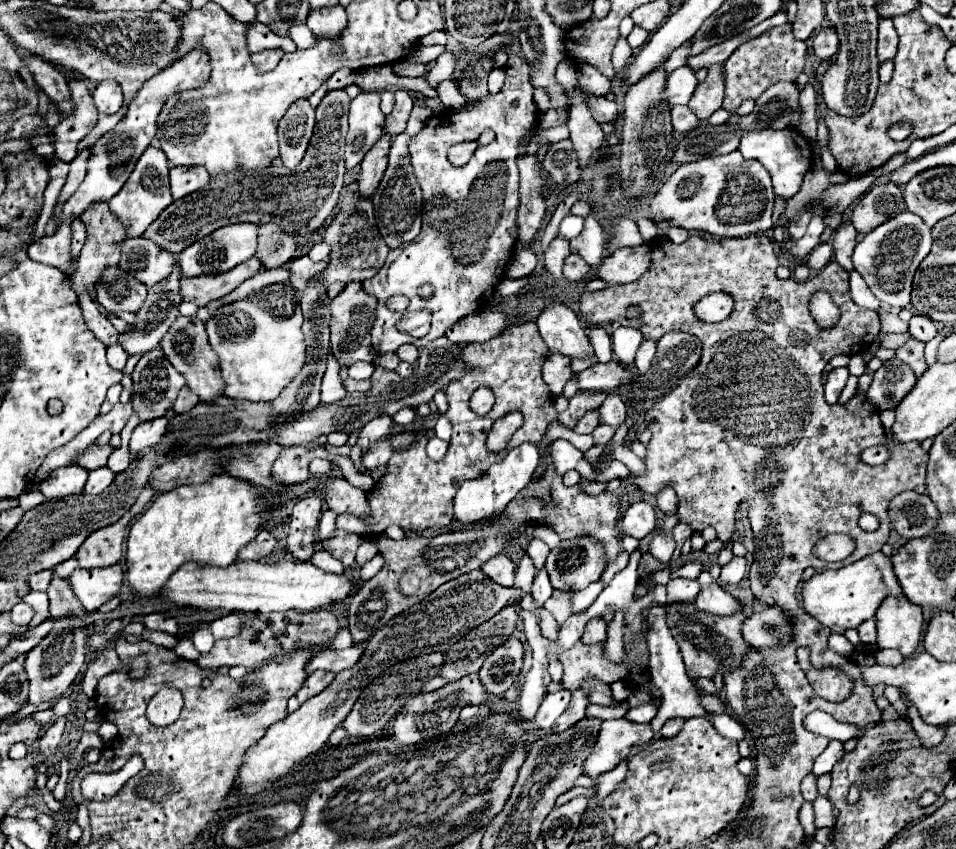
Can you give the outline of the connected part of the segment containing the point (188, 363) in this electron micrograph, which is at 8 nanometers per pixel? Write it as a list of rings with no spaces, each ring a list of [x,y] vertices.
[[[178,316],[178,320],[168,330],[168,334],[162,338],[160,348],[166,354],[166,358],[172,362],[172,366],[186,378],[186,386],[202,402],[214,402],[218,396],[222,396],[222,390],[224,390],[226,384],[224,384],[224,380],[220,376],[218,356],[210,348],[208,336],[206,336],[206,330],[204,330],[204,324],[200,320],[196,320],[196,316],[192,316],[192,318]]]

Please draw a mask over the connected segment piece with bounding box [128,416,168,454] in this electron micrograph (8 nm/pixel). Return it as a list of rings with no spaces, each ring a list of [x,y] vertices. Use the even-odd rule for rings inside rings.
[[[164,416],[156,418],[156,420],[150,420],[150,422],[140,422],[134,428],[130,444],[128,444],[130,454],[142,452],[142,450],[158,444],[160,438],[166,434],[166,424],[168,424],[168,418],[164,418]]]

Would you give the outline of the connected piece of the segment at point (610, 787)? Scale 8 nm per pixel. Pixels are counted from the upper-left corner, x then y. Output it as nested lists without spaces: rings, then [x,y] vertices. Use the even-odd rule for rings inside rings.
[[[622,760],[620,762],[620,766],[616,766],[614,770],[610,770],[610,772],[606,772],[606,774],[600,774],[598,778],[596,778],[596,782],[594,782],[594,790],[596,790],[596,800],[604,800],[604,798],[608,798],[616,788],[618,788],[618,784],[622,784],[624,782],[624,778],[626,778],[626,760]]]

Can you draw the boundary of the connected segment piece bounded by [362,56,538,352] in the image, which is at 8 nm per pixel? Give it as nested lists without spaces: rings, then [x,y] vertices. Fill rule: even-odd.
[[[512,56],[512,64],[506,70],[506,84],[498,94],[488,94],[486,98],[478,100],[470,110],[442,110],[434,114],[428,124],[424,124],[422,132],[416,134],[410,142],[410,156],[412,156],[412,166],[414,174],[418,178],[418,184],[422,188],[424,204],[426,208],[432,208],[432,222],[422,224],[422,232],[406,246],[402,246],[392,262],[384,264],[384,268],[372,276],[370,280],[364,280],[362,286],[368,294],[384,294],[384,302],[394,296],[394,294],[404,294],[410,298],[410,306],[404,312],[410,310],[422,310],[428,308],[432,310],[432,330],[424,338],[412,338],[410,334],[402,334],[396,328],[396,322],[404,316],[404,312],[392,312],[384,304],[384,312],[378,312],[378,318],[372,328],[372,348],[376,352],[396,352],[400,344],[412,342],[418,348],[424,348],[428,342],[444,336],[446,328],[456,324],[460,318],[484,308],[488,300],[494,296],[496,286],[500,284],[504,276],[504,268],[508,260],[512,258],[514,252],[514,236],[516,236],[516,210],[518,210],[518,168],[516,168],[516,144],[536,124],[538,120],[538,110],[534,104],[534,86],[530,84],[528,76],[528,64],[520,56]],[[492,128],[496,132],[494,142],[486,146],[478,146],[476,152],[472,154],[470,162],[466,166],[452,166],[446,158],[446,152],[452,144],[458,142],[470,142],[478,140],[480,132]],[[430,284],[434,288],[434,294],[430,298],[420,298],[418,288]]]

